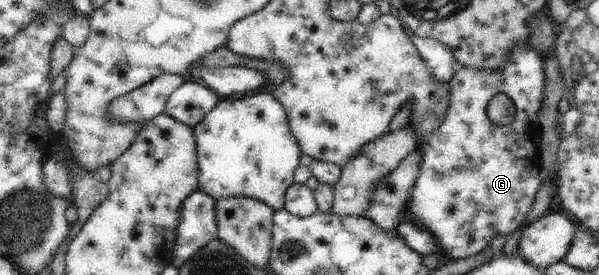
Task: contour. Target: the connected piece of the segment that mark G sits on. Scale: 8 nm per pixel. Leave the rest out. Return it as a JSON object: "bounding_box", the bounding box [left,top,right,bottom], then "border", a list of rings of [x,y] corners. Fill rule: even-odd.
{"bounding_box":[410,44,545,259],"border":[[[529,44],[515,47],[501,71],[479,71],[459,67],[450,86],[450,105],[445,120],[424,146],[420,173],[411,189],[410,215],[423,228],[428,228],[446,254],[464,259],[479,254],[496,236],[513,234],[527,218],[535,194],[542,185],[538,112],[545,88],[545,62]],[[504,92],[515,105],[516,117],[508,125],[497,125],[487,117],[487,105],[493,96]]]}

